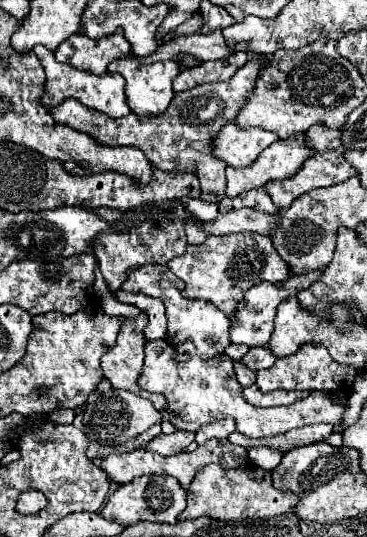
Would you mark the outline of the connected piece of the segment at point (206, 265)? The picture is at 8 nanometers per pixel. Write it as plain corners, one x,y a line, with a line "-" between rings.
258,233
210,235
202,245
188,245
184,255
174,257
168,267
184,279
184,297
212,301
230,319
234,319
236,303
252,285
260,281
286,281
290,277
290,265
278,255
272,239

